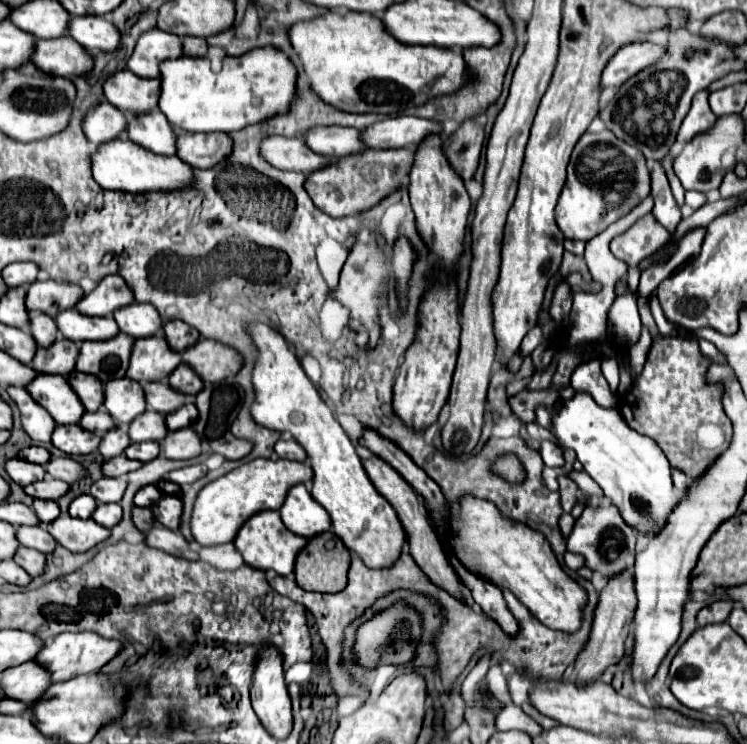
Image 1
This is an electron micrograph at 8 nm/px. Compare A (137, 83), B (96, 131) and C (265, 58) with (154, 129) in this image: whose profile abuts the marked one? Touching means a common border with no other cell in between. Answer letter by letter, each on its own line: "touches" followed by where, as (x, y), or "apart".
A: touches (142, 110)
B: touches (125, 124)
C: touches (167, 119)

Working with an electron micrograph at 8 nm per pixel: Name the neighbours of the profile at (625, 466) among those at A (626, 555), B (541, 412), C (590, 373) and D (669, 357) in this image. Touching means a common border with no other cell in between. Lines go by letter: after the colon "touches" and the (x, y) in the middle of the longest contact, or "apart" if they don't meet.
A: touches (622, 518)
B: touches (550, 419)
C: touches (594, 399)
D: touches (648, 437)

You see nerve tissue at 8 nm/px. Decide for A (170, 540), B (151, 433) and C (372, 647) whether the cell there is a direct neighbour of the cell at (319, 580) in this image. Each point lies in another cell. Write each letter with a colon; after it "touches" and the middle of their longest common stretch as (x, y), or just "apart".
A: apart
B: apart
C: apart

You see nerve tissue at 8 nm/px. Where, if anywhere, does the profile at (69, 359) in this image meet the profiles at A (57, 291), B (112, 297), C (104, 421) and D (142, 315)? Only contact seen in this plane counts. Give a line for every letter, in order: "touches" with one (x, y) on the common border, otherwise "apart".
A: apart
B: apart
C: apart
D: apart

